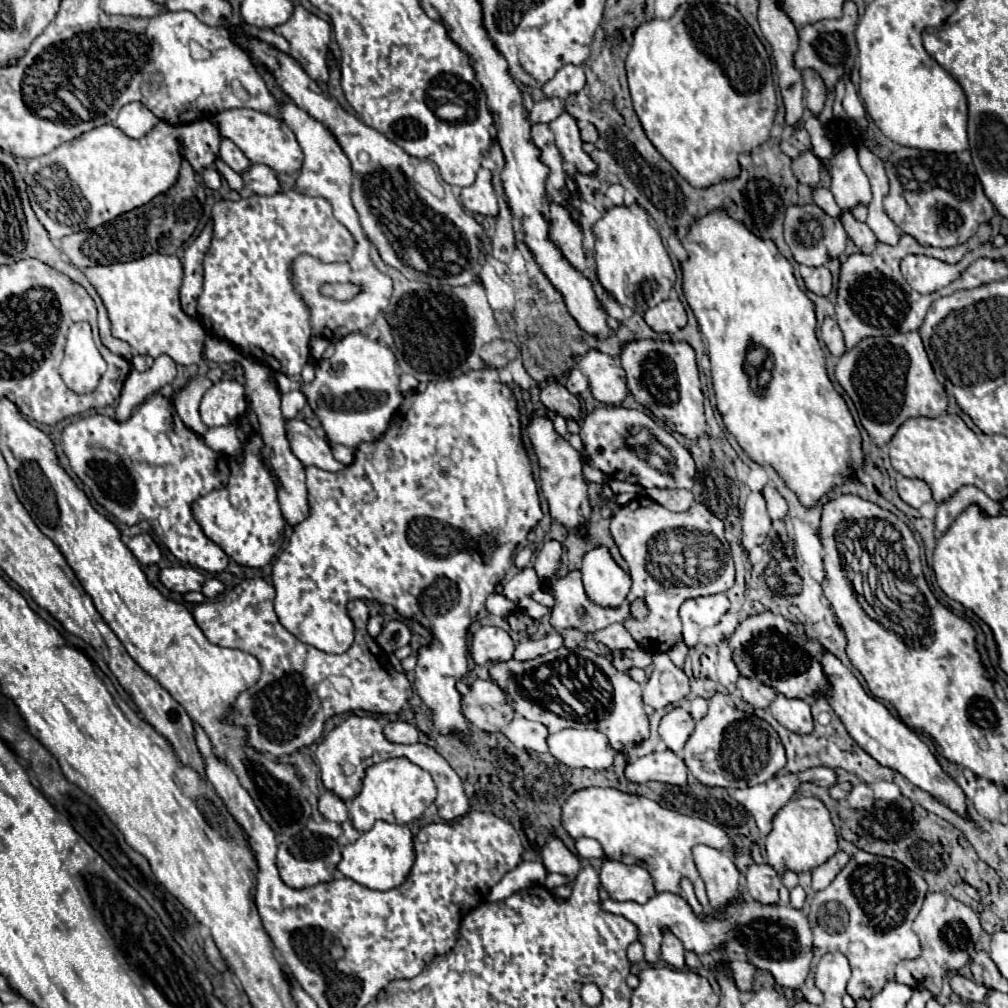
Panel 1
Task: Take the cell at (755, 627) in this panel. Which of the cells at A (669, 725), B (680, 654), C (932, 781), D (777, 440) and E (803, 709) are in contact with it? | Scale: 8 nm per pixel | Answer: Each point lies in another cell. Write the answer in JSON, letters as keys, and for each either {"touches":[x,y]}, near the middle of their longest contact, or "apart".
{"A":"apart","B":"apart","C":{"touches":[825,675]},"D":"apart","E":{"touches":[793,698]}}

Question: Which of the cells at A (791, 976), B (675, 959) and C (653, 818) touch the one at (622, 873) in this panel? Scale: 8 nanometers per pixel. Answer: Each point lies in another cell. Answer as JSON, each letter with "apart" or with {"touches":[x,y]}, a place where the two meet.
{"A":{"touches":[632,900]},"B":"apart","C":{"touches":[639,866]}}

